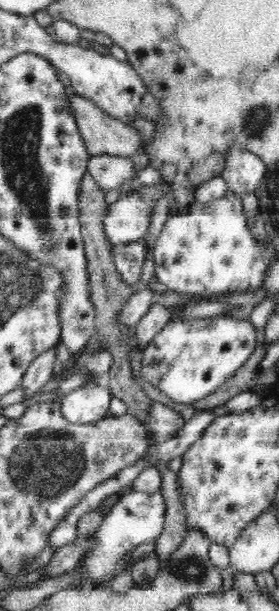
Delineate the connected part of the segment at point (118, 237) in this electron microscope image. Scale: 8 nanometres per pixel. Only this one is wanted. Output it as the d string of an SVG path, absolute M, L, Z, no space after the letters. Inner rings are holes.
M169 185L146 187L120 195L116 203L108 206L104 219L104 232L112 247L141 241L148 231L154 205L163 197L172 197Z

